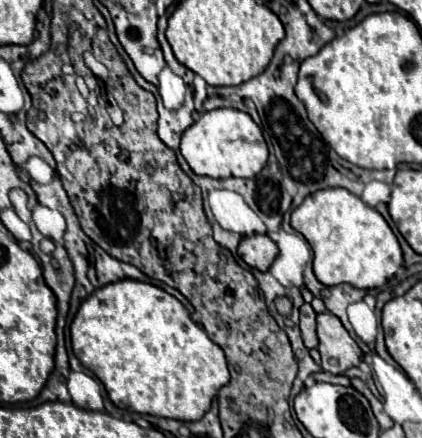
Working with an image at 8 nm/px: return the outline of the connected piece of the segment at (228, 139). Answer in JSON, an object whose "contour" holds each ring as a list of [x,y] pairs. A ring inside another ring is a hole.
{"contour":[[[214,109],[204,113],[184,131],[180,151],[196,175],[206,175],[212,179],[252,179],[268,161],[268,147],[260,127],[250,115],[236,109]]]}

